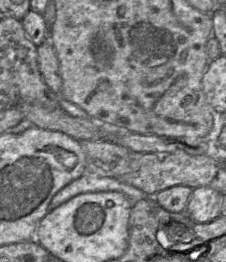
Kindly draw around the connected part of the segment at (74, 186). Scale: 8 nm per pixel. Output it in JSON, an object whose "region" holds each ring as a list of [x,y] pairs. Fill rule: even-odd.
{"region":[[[84,174],[73,180],[61,190],[59,190],[51,199],[48,206],[48,212],[69,201],[73,197],[90,192],[109,192],[116,191],[126,195],[132,202],[148,197],[140,189],[126,184],[115,177],[97,177]]]}

